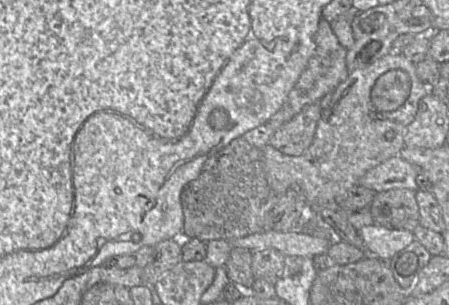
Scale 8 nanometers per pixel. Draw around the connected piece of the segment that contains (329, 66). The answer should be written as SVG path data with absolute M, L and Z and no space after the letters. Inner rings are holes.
M323 17L320 19L314 35L315 50L301 73L298 81L290 91L283 106L266 123L274 131L295 117L305 106L319 102L326 94L334 90L347 78L349 69L346 64L345 49L333 32L330 23Z

